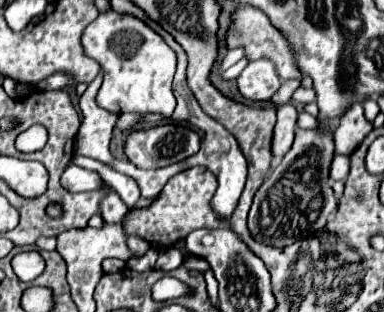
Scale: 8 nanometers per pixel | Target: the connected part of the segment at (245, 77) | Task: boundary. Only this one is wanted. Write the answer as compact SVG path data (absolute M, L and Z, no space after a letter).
M267 58L253 60L237 78L241 94L251 102L269 100L281 86L281 78L277 76L275 64Z

